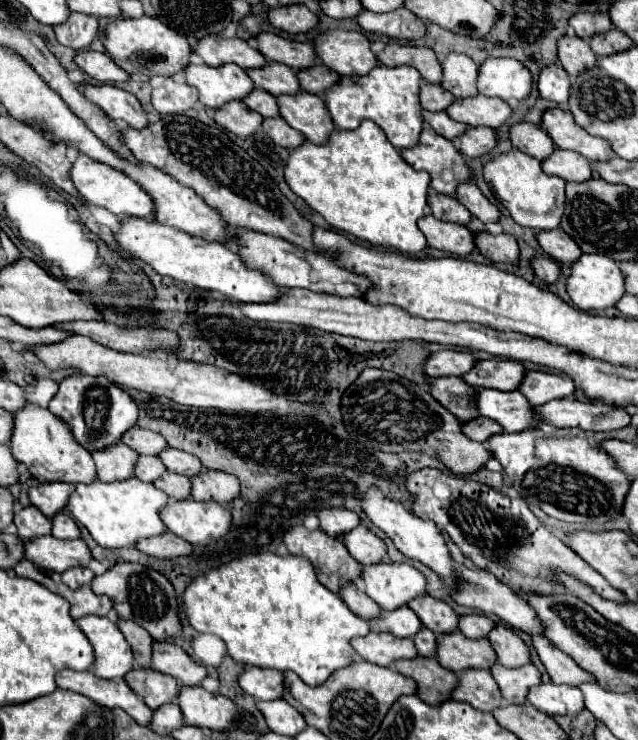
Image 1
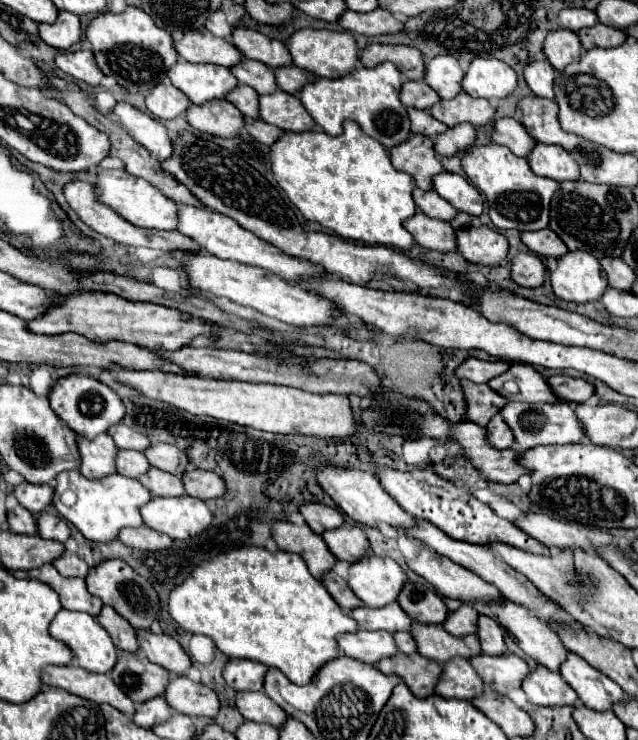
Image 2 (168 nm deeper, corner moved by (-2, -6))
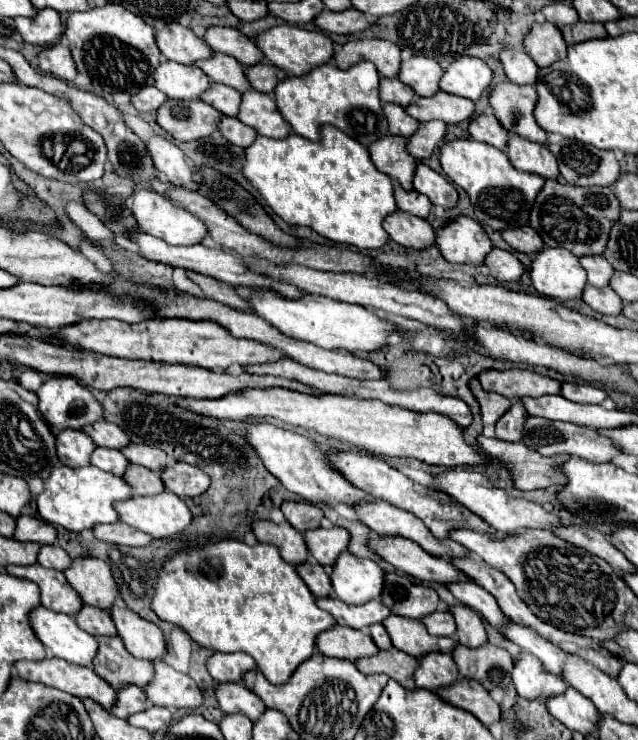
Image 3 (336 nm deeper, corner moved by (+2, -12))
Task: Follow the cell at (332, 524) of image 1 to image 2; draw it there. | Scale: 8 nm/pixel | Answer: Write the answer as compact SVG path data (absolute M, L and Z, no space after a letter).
M310 502L310 504L304 504L300 508L300 512L306 518L306 524L316 534L324 534L326 530L336 530L336 528L344 526L344 514L332 506L326 506L326 504Z

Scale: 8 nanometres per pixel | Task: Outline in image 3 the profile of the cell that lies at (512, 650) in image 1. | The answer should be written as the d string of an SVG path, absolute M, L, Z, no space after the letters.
M462 604L446 606L446 610L450 610L456 620L456 638L460 644L470 646L470 648L478 648L484 642L488 642L484 624L476 612L472 612L468 606L462 606Z

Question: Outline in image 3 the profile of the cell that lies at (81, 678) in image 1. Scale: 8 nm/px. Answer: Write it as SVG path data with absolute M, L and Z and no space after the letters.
M44 658L44 660L18 660L14 670L20 678L40 682L44 686L58 688L78 698L92 698L106 710L112 708L116 700L116 692L106 684L92 668L74 666L60 658Z

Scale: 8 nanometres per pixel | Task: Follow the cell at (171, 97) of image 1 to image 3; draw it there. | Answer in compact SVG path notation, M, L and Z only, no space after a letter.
M148 86L148 88L142 88L140 92L132 94L132 104L138 112L150 112L154 114L156 108L160 108L162 104L166 102L166 96L154 88L154 86Z

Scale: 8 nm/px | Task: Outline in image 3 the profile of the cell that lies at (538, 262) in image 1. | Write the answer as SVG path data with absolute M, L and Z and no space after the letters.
M492 248L484 258L484 264L488 266L490 276L494 276L498 282L516 282L524 272L524 266L518 262L518 258L500 248Z

